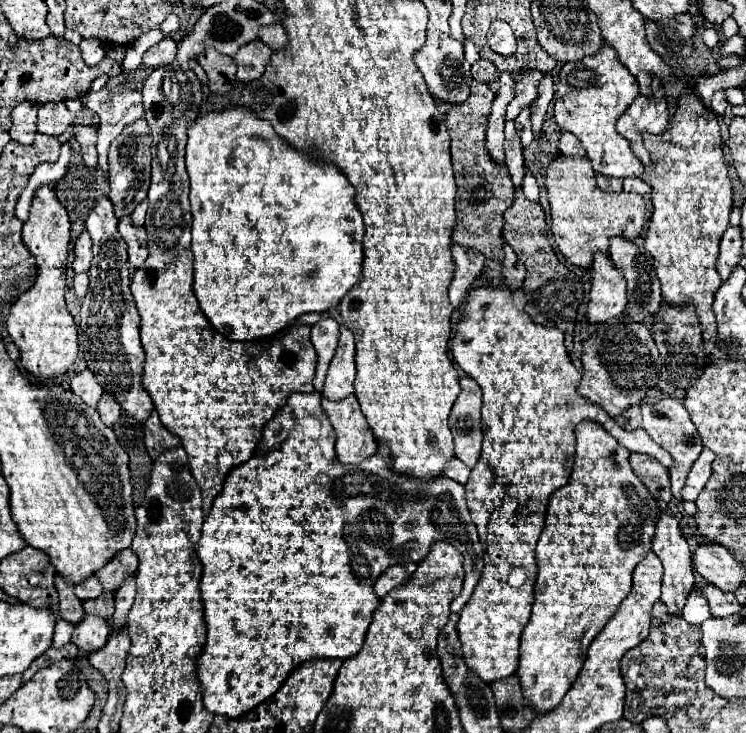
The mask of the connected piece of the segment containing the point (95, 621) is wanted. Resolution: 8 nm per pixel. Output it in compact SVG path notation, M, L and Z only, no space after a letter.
M84 616L80 624L74 626L72 642L86 654L98 652L106 646L110 636L110 626L104 618L100 616Z

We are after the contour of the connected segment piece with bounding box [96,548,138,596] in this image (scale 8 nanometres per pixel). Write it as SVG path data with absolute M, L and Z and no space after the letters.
M128 548L128 552L120 552L118 556L114 556L114 560L110 560L110 564L106 564L96 574L96 578L102 584L104 592L114 596L124 584L124 580L136 572L136 568L138 568L138 556L134 556L134 552Z

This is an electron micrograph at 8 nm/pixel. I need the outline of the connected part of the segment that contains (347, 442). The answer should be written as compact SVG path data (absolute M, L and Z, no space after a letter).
M352 394L340 404L322 398L322 408L336 430L336 454L342 464L360 464L376 452L376 438Z

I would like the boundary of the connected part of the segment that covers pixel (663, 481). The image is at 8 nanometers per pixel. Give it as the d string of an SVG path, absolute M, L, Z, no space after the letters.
M630 454L630 466L634 474L648 486L650 494L656 500L670 502L672 492L670 492L668 468L664 468L658 460L654 460L648 454Z

